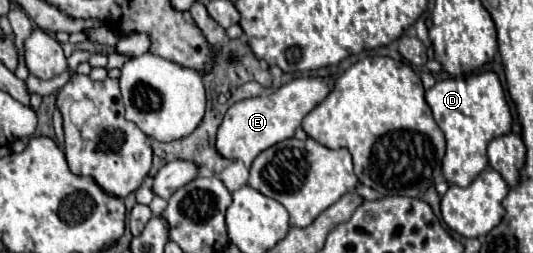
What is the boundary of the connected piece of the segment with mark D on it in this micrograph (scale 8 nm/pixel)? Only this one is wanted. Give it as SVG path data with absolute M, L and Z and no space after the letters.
M494 72L470 74L466 78L448 78L436 82L426 90L426 102L434 114L436 124L446 136L446 154L442 158L442 174L448 184L468 186L486 166L486 146L492 138L510 132L512 114L508 110L502 84Z

